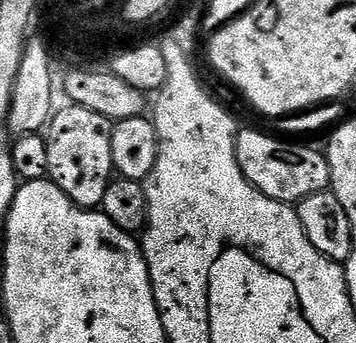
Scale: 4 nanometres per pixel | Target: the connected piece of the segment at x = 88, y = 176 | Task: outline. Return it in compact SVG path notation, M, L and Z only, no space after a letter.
M65 106L53 114L46 128L45 145L49 166L47 178L79 207L96 209L103 204L106 189L114 178L110 153L114 123L113 120L102 117L102 113L94 113L91 109Z

